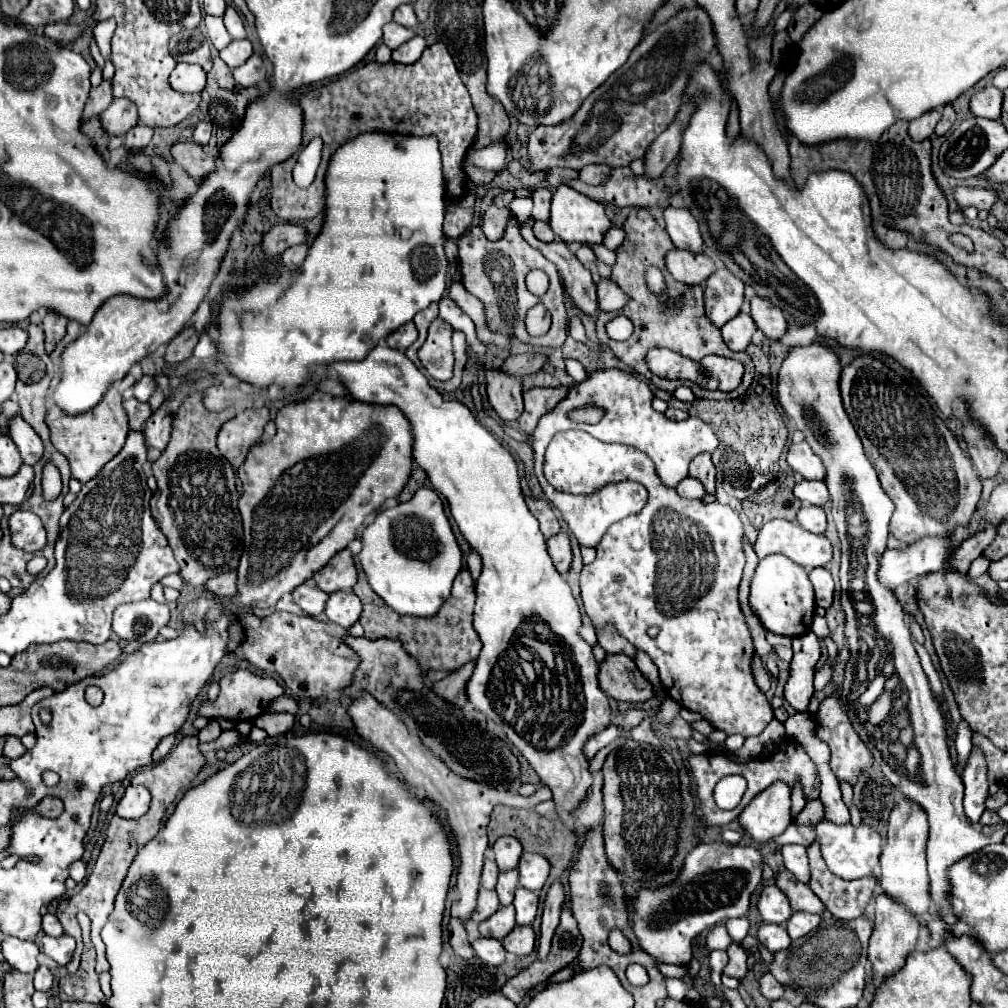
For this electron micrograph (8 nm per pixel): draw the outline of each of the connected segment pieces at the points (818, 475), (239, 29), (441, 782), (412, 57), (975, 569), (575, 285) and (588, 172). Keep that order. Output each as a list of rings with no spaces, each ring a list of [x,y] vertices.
[[[806,441],[794,443],[788,449],[788,465],[796,473],[800,473],[804,479],[824,479],[826,477],[822,459],[810,449],[810,445]]]
[[[228,7],[224,13],[224,25],[228,29],[228,33],[232,35],[232,39],[244,39],[246,37],[246,29],[244,23],[240,19],[240,15],[236,13],[234,7]]]
[[[362,693],[360,699],[356,699],[350,707],[348,713],[356,725],[356,731],[360,737],[364,737],[368,743],[372,743],[372,747],[376,747],[378,751],[390,755],[396,763],[396,767],[400,769],[404,781],[412,787],[422,787],[426,791],[426,799],[434,801],[438,807],[442,807],[446,811],[448,817],[448,827],[458,843],[458,853],[460,853],[460,871],[458,871],[458,881],[456,881],[456,891],[460,893],[460,899],[452,905],[452,917],[466,921],[472,917],[474,909],[476,909],[476,897],[478,897],[478,889],[480,889],[480,873],[482,873],[482,865],[484,865],[484,851],[488,847],[488,821],[490,821],[490,813],[494,809],[494,805],[508,805],[508,807],[524,807],[528,809],[530,805],[538,805],[542,801],[552,799],[552,791],[546,785],[540,785],[540,789],[532,795],[532,797],[522,797],[516,791],[500,791],[500,789],[490,789],[488,785],[482,783],[474,783],[468,781],[456,773],[452,773],[428,747],[424,747],[424,743],[420,743],[420,739],[416,739],[414,735],[408,733],[408,729],[404,727],[404,723],[400,723],[400,719],[396,719],[396,715],[392,715],[392,711],[388,711],[384,705],[376,703],[376,699],[372,699],[372,695]]]
[[[416,35],[408,43],[404,43],[402,47],[398,47],[396,51],[392,51],[392,61],[396,61],[396,63],[416,63],[426,47],[428,47],[426,39],[420,37],[420,35]]]
[[[982,557],[974,559],[974,561],[972,561],[972,565],[970,565],[970,571],[968,571],[968,577],[970,577],[972,581],[974,581],[974,579],[978,579],[982,573],[986,573],[988,565],[990,565],[990,561],[988,561],[988,559],[982,559]]]
[[[532,231],[528,235],[522,235],[532,247],[540,249],[546,259],[550,259],[562,277],[564,291],[572,297],[574,305],[580,307],[588,315],[598,313],[598,297],[596,297],[596,285],[592,281],[590,271],[576,259],[576,255],[568,249],[564,241],[552,241],[552,243],[540,243]]]
[[[588,165],[584,169],[580,169],[580,175],[578,179],[588,183],[588,185],[600,185],[600,183],[606,183],[608,181],[608,167],[600,167],[600,165]]]

